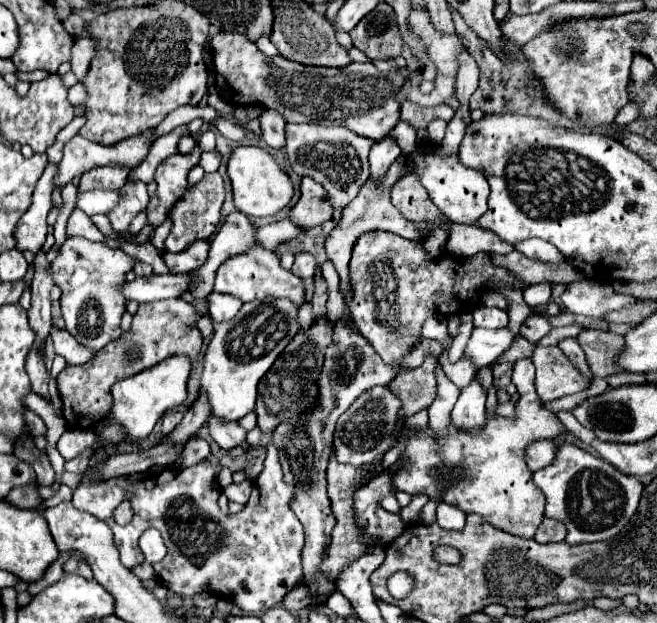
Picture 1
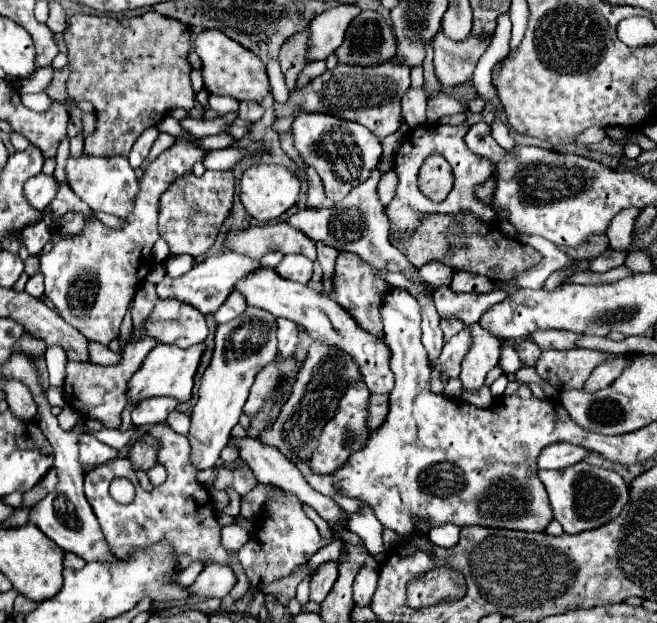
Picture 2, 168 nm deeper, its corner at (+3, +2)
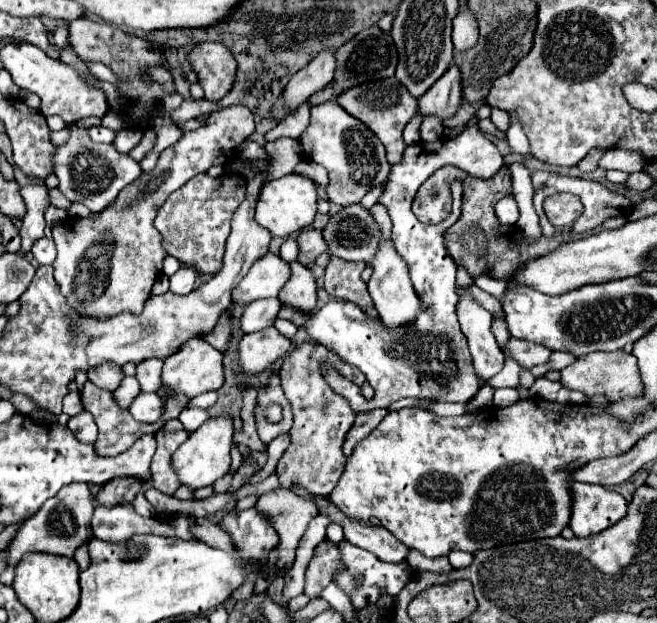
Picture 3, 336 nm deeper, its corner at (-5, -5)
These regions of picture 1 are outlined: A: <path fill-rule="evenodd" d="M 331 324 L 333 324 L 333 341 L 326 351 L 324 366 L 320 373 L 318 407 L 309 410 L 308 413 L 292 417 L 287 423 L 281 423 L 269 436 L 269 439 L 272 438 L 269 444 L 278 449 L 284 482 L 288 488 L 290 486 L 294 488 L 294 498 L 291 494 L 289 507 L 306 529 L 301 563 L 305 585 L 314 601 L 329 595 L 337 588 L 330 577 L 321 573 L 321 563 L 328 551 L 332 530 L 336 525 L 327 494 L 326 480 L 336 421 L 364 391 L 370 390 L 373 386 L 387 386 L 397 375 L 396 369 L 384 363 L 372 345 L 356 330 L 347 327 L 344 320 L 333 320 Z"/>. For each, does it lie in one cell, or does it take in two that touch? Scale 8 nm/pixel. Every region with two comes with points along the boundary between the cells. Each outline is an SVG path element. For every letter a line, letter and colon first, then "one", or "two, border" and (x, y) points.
A: one

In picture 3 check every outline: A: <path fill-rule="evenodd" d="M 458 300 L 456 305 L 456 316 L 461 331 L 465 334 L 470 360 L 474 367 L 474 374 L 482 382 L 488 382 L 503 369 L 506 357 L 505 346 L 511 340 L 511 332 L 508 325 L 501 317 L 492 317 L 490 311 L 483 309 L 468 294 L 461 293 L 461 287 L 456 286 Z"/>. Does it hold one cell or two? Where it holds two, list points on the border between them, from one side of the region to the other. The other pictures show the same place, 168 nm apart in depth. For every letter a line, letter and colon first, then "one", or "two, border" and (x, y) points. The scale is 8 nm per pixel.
A: two, border (492, 317), (492, 335), (496, 343), (504, 351)

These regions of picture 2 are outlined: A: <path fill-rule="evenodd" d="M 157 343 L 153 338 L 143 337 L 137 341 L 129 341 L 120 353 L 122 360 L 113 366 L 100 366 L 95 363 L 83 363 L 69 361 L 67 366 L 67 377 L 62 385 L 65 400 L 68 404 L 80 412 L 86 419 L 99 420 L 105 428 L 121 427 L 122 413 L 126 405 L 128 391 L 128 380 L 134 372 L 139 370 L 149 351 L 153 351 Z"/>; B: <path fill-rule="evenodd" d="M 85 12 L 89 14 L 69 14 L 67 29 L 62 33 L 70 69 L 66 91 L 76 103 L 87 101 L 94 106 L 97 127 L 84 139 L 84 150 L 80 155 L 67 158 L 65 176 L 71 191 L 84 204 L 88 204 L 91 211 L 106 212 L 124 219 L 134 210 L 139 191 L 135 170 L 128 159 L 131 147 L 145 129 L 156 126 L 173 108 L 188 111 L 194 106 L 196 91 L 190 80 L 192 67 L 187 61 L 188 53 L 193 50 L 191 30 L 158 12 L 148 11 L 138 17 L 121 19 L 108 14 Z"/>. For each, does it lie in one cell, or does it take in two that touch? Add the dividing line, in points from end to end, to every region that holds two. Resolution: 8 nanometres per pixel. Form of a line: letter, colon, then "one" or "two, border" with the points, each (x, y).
A: one
B: two, border (85, 148), (88, 153), (96, 155), (127, 155)

